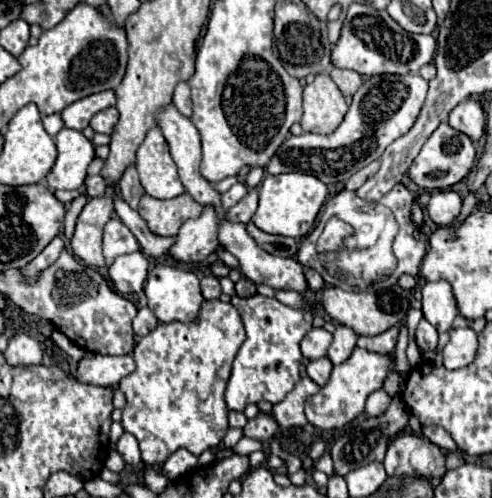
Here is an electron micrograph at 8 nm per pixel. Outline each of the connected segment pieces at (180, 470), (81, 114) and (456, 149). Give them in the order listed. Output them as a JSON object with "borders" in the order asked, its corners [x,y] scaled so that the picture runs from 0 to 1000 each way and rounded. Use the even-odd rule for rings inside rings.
{"borders":[[[[378,900],[358,904],[333,932],[329,932],[329,952],[346,964],[358,964],[362,956],[370,956],[374,948],[382,948],[386,940],[394,940],[402,932],[402,920],[382,908]]],[[[211,181],[199,189],[187,189],[179,197],[167,197],[150,209],[142,209],[138,217],[130,217],[126,225],[126,241],[134,257],[150,257],[150,261],[167,261],[179,253],[179,245],[187,241],[187,233],[211,217],[224,217],[236,209],[236,185],[232,181]]],[[[898,245],[858,293],[854,309],[846,313],[846,321],[829,341],[829,353],[862,382],[902,382],[935,365],[959,341],[963,321],[967,321],[967,293],[959,289],[959,281],[947,269],[923,261],[911,245]]]]}

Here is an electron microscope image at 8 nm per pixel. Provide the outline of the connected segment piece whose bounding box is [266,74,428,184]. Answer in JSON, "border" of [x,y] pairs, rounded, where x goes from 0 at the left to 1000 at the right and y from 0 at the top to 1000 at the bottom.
{"border":[[[850,149],[756,153],[728,177],[711,221],[703,225],[695,249],[675,269],[589,273],[561,301],[565,309],[553,313],[553,321],[541,333],[541,345],[545,349],[626,345],[630,353],[642,353],[659,369],[703,365],[732,337],[740,337],[756,321],[768,321],[785,293],[793,293],[805,277],[821,273],[837,257],[862,209],[866,181],[870,165]]]}

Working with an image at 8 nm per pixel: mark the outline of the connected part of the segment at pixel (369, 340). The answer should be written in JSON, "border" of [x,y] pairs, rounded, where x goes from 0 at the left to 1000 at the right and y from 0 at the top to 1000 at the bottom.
{"border":[[[801,655],[768,675],[728,675],[728,695],[764,711],[797,711],[805,699],[805,683],[809,683],[809,659]]]}

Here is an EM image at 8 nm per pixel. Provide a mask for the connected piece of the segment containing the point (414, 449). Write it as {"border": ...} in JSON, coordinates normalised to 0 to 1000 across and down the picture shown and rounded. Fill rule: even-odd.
{"border":[[[821,863],[789,892],[780,940],[789,956],[833,956],[837,948],[866,964],[898,960],[907,948],[907,916],[886,892],[862,884],[862,876]]]}

